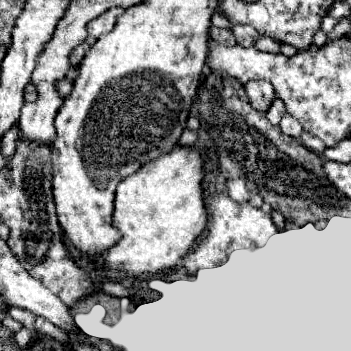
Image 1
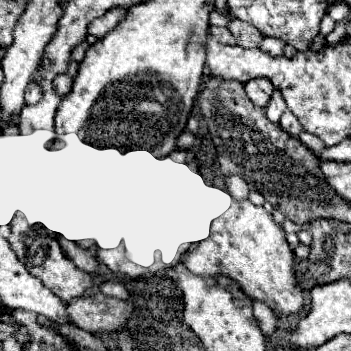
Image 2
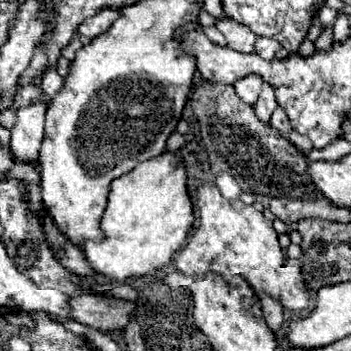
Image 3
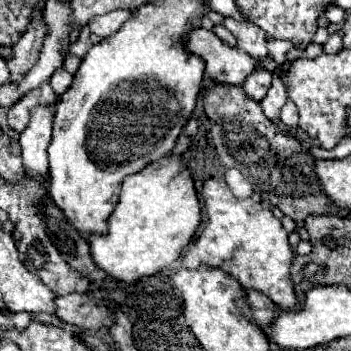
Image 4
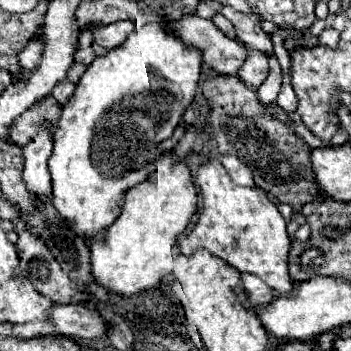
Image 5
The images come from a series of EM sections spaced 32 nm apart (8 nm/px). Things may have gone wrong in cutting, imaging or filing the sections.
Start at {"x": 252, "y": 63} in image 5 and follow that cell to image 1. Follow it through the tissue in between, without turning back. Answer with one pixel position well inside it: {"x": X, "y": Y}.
{"x": 262, "y": 95}

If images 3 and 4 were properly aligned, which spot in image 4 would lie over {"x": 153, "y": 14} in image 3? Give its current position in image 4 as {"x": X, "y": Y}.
{"x": 162, "y": 13}

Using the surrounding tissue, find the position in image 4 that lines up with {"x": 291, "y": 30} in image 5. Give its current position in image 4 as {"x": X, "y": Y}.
{"x": 293, "y": 41}

